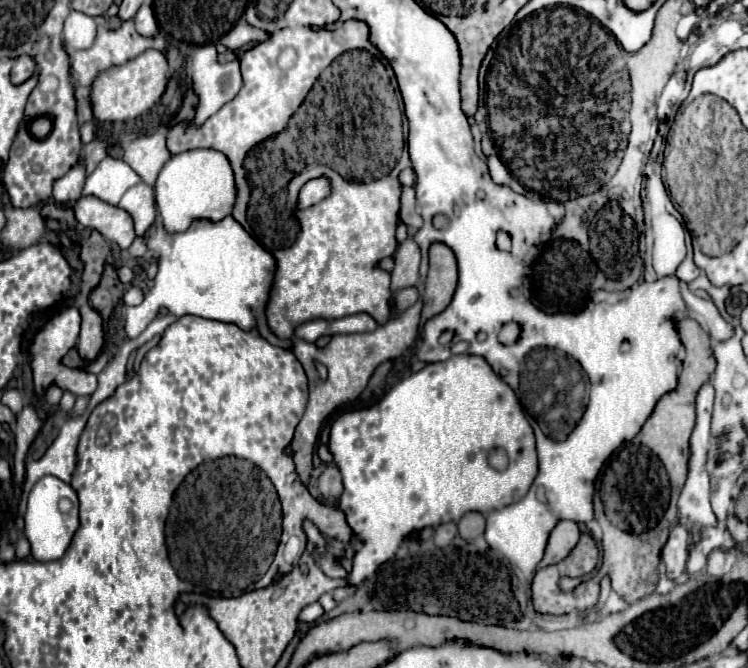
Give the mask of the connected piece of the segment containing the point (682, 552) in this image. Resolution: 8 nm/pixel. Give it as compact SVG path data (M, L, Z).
M675 524L661 550L661 564L671 580L677 580L685 572L687 552L689 552L689 530L681 524Z

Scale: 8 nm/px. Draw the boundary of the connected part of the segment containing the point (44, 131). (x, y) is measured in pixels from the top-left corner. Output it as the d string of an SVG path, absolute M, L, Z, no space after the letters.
M41 116L41 118L35 118L35 120L31 122L29 130L31 130L31 134L33 134L35 138L45 138L45 136L51 132L51 126L49 126L49 120Z

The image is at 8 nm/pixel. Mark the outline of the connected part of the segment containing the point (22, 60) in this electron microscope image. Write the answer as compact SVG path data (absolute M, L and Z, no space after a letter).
M25 54L25 56L15 58L13 68L11 68L11 82L13 84L23 84L25 80L29 80L35 74L37 74L37 64L31 56Z

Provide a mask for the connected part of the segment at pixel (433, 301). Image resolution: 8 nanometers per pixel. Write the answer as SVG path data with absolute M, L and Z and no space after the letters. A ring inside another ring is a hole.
M441 242L431 244L421 322L427 322L429 318L437 316L449 306L455 286L457 286L457 262L451 248Z

